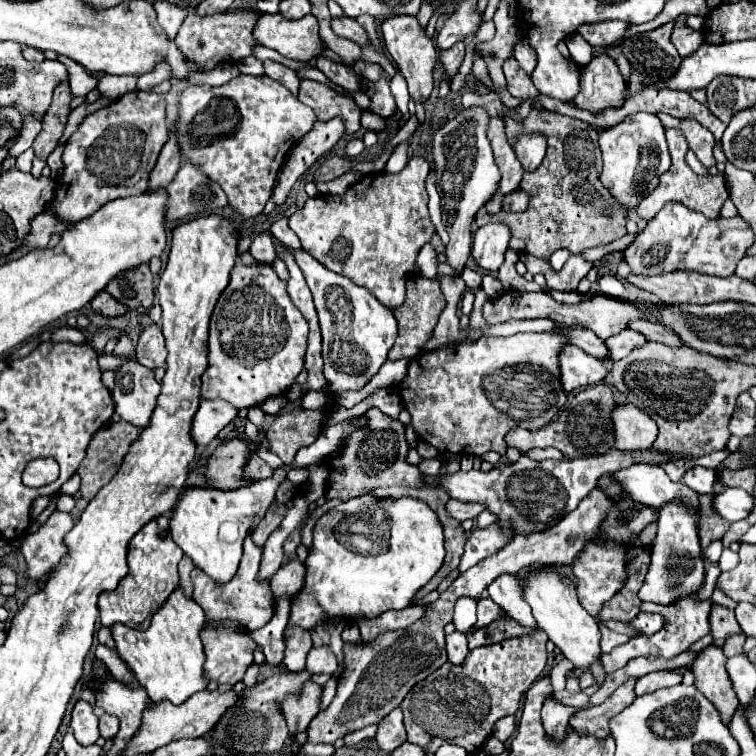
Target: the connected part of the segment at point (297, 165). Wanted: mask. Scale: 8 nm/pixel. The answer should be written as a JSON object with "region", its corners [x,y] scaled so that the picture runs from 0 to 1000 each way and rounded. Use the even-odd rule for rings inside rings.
{"region":[[[438,157],[438,160],[419,160],[417,171],[403,179],[401,184],[396,184],[396,189],[390,189],[390,194],[382,200],[372,226],[369,226],[369,237],[361,247],[361,266],[366,274],[372,274],[385,253],[385,247],[390,245],[390,239],[427,205],[433,202],[454,179],[456,165],[451,157]]]}

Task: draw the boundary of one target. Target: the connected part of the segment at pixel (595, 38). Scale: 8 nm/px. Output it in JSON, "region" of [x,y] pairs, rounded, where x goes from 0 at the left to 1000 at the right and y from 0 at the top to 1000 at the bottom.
{"region":[[[792,28],[792,30],[774,30],[763,36],[763,44],[782,60],[782,62],[803,62],[824,49],[829,38],[827,28]]]}

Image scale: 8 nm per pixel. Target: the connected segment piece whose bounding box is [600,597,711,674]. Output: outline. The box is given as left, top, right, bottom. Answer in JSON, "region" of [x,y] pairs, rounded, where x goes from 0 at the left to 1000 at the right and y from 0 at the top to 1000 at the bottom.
{"region":[[[909,790],[909,792],[901,792],[893,800],[885,802],[851,796],[847,808],[877,811],[882,816],[880,829],[861,843],[843,843],[843,845],[835,845],[832,851],[815,856],[808,864],[796,864],[794,873],[802,892],[823,884],[832,873],[851,868],[851,864],[861,864],[861,866],[869,866],[869,869],[888,872],[893,866],[909,861],[919,848],[925,848],[927,843],[933,843],[938,837],[938,808],[940,808],[938,795],[919,795],[919,790]]]}

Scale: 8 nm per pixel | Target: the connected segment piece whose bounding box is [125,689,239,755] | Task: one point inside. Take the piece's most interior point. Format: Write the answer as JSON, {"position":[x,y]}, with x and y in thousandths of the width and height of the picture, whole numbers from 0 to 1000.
{"position":[220,955]}

